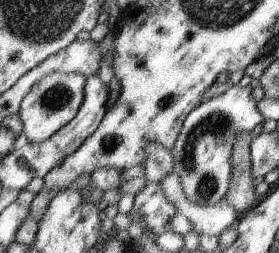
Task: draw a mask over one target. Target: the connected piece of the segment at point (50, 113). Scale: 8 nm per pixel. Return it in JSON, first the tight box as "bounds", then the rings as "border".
{"bounds":[20,73,89,144],"border":[[[54,73],[33,86],[20,111],[25,122],[26,138],[33,143],[42,144],[71,123],[83,108],[88,81],[89,78],[82,73]]]}

